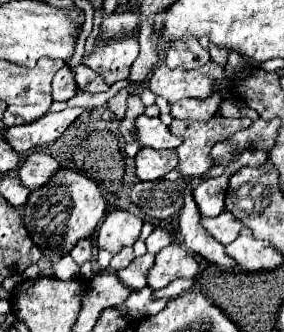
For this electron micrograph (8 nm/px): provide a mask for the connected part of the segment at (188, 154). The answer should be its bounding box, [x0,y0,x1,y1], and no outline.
[170,116,252,176]

